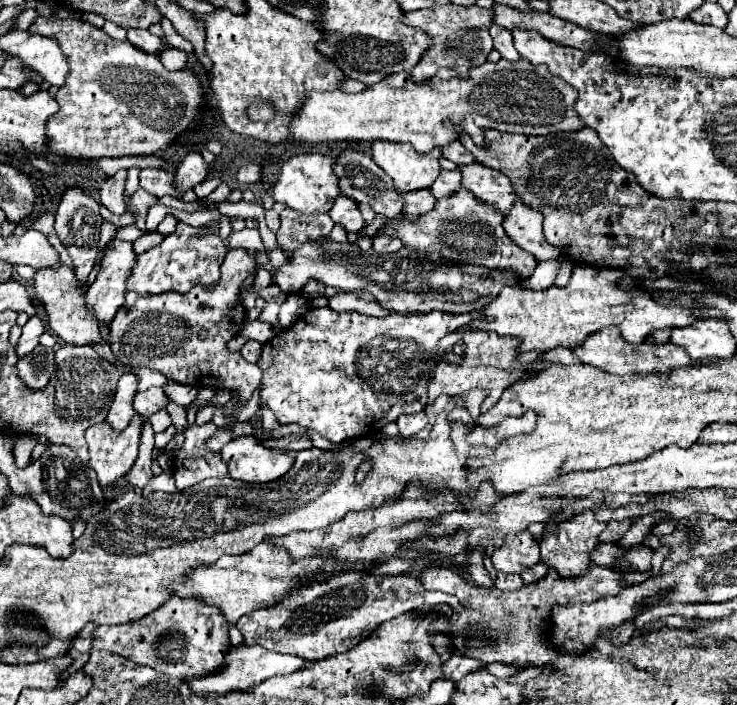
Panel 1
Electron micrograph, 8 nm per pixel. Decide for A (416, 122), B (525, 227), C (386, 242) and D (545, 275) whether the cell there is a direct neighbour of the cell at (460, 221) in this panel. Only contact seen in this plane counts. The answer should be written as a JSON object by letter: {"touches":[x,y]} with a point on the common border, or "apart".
{"A":"apart","B":{"touches":[515,242]},"C":{"touches":[392,236]},"D":{"touches":[532,273]}}

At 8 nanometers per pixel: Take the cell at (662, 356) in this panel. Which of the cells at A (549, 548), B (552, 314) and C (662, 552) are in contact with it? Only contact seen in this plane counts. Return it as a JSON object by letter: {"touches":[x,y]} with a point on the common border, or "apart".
{"A":"apart","B":{"touches":[608,327]},"C":"apart"}

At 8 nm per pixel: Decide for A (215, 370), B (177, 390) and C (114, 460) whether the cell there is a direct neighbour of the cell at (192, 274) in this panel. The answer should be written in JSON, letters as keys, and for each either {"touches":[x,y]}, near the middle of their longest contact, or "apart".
{"A":{"touches":[190,289]},"B":"apart","C":"apart"}

